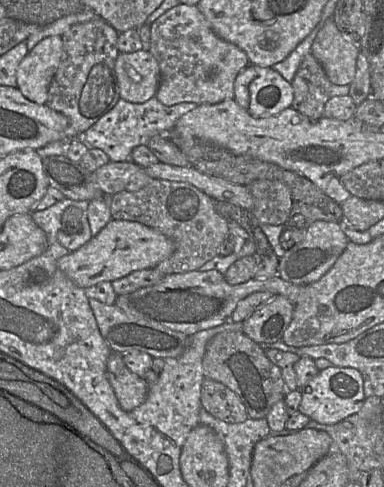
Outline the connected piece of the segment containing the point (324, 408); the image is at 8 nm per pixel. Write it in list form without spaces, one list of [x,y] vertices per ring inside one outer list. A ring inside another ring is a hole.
[[[330,366],[304,385],[300,392],[302,400],[299,412],[321,424],[335,424],[361,410],[366,396],[361,373],[354,368]]]

